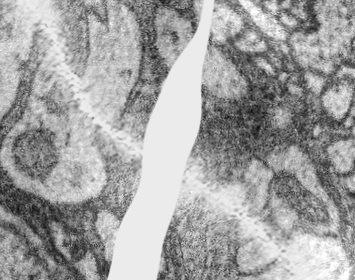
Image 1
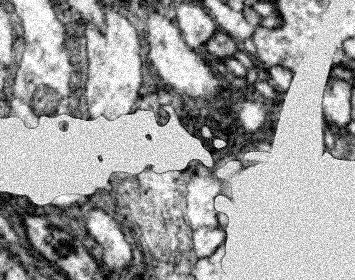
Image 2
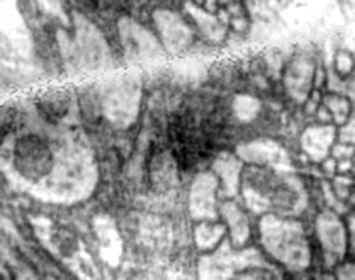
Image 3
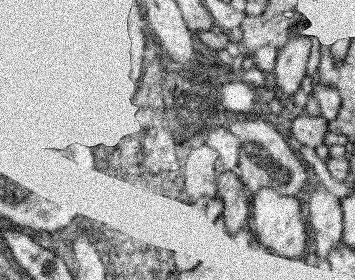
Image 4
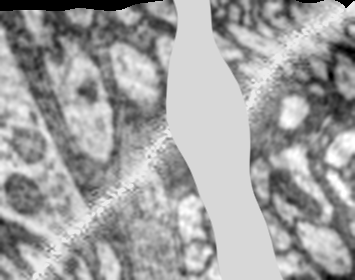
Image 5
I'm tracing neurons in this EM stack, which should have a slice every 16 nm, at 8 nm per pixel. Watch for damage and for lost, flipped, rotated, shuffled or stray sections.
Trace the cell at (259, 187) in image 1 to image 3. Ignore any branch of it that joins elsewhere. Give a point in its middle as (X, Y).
(226, 165)

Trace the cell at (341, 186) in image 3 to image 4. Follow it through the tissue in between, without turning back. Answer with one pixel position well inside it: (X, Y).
(338, 167)

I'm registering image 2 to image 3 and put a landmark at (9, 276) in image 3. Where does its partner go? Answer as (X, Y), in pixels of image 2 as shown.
(0, 275)

